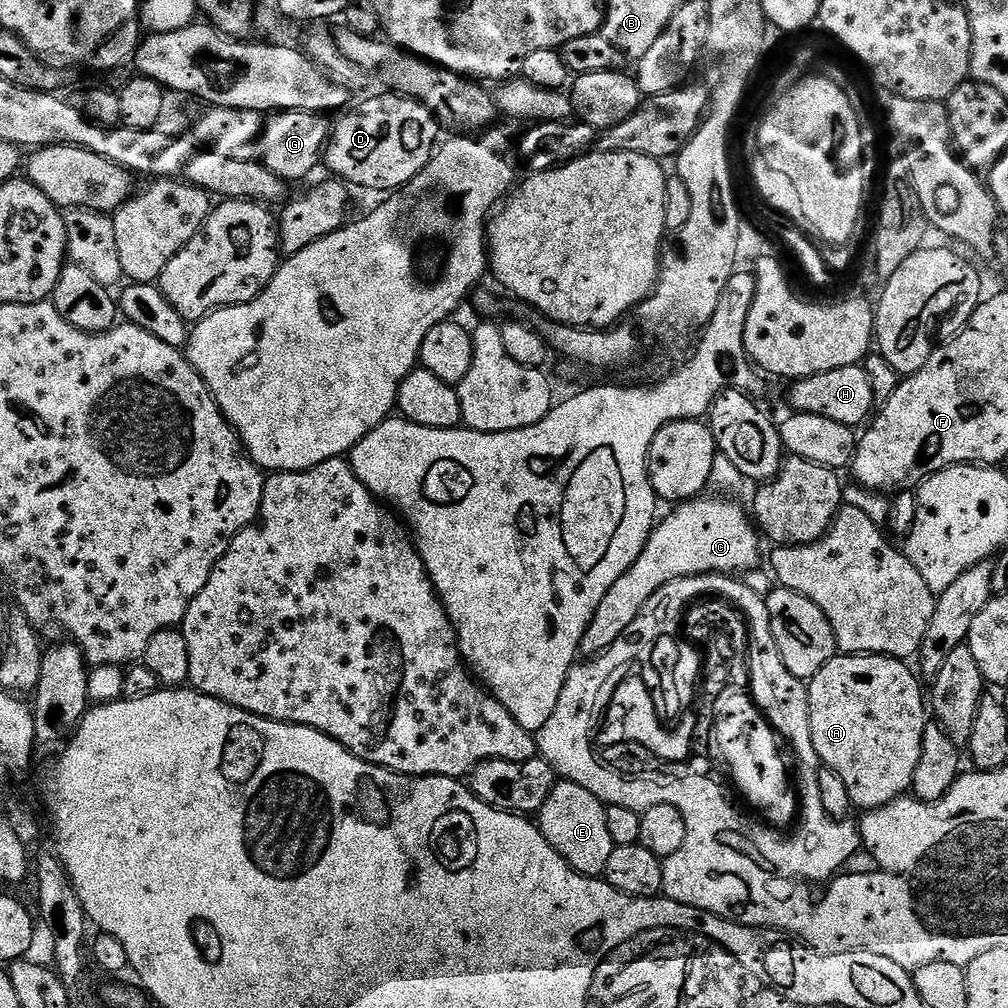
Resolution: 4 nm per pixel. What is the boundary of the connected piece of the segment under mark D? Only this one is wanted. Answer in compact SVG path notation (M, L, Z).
M384 95L388 96L372 96L362 101L331 125L322 164L335 179L353 189L377 188L388 194L410 183L432 161L432 153L438 147L436 135L441 135L442 129L435 114L424 104L408 96Z

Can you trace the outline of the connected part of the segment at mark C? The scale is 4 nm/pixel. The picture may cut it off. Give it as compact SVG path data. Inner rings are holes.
M697 498L675 505L672 516L659 521L653 527L650 538L638 554L634 566L610 586L606 598L598 602L590 626L580 643L580 652L585 657L599 656L611 646L619 636L627 633L630 622L638 618L645 602L655 598L670 582L687 576L707 576L709 574L747 574L759 569L761 537L750 519L735 504L732 498Z

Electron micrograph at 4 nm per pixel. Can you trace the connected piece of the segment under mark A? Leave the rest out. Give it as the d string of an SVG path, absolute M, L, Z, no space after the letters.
M837 654L812 680L807 681L810 702L810 726L815 759L828 768L850 790L853 805L860 810L875 810L900 799L912 787L914 770L922 754L922 734L930 722L926 692L920 689L921 677L894 656Z

